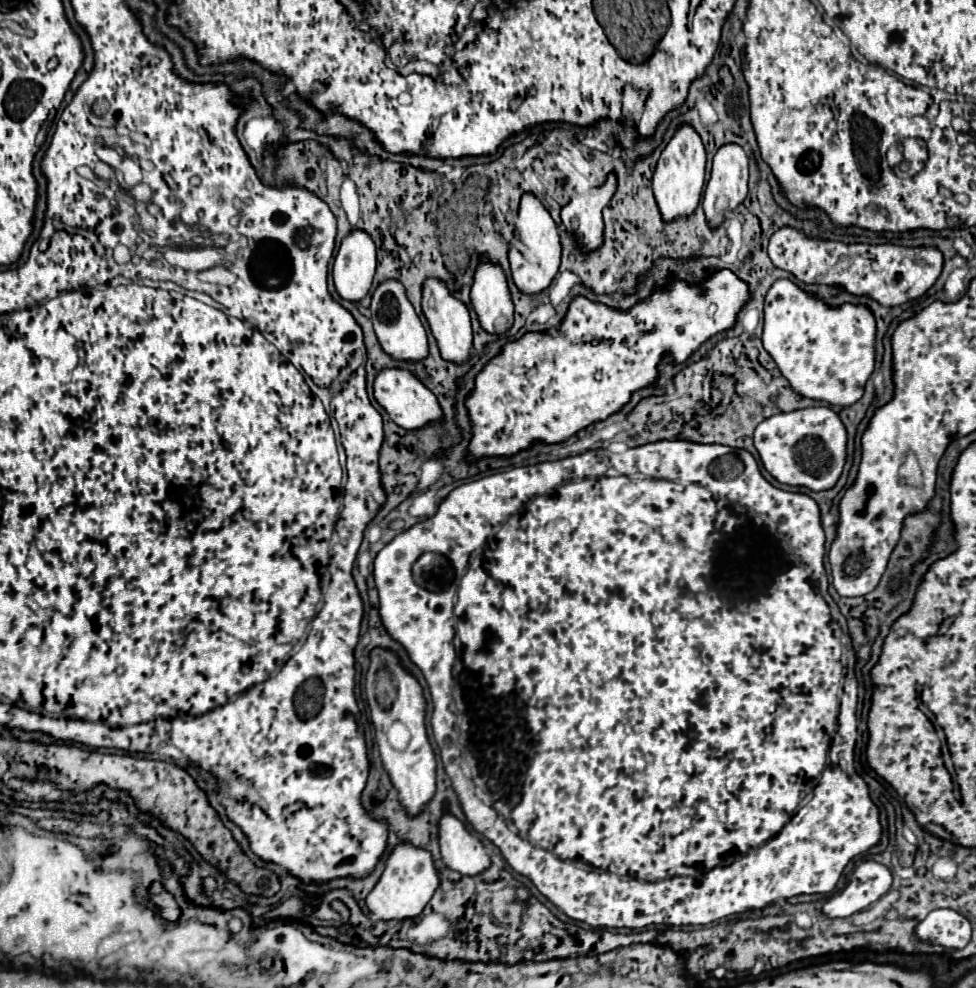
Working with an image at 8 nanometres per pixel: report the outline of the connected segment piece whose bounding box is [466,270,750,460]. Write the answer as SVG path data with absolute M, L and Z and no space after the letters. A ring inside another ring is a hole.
M730 270L712 274L702 282L702 286L674 282L670 290L656 290L650 302L634 306L630 314L618 314L618 310L594 306L594 302L584 296L574 298L556 334L524 334L520 340L506 344L502 354L496 356L476 376L476 388L466 400L474 424L468 458L476 460L482 456L512 456L520 450L530 448L534 440L558 444L574 436L578 430L590 426L592 422L604 420L606 416L618 412L630 400L634 390L644 388L658 378L656 366L666 352L672 354L674 362L688 360L692 352L712 334L732 328L738 312L748 300L748 286Z

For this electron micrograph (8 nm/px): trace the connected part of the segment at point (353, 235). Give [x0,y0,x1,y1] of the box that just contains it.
[332,230,376,302]

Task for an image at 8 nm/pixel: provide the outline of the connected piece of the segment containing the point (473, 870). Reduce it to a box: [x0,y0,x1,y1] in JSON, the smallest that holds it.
[440,814,490,876]

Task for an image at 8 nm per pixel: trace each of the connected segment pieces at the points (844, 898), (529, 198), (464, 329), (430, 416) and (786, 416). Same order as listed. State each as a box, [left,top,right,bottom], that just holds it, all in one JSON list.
[[822,860,892,918],[510,192,560,296],[422,278,472,364],[374,368,444,430],[754,406,846,492]]

